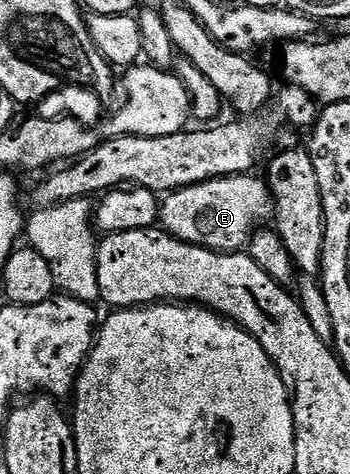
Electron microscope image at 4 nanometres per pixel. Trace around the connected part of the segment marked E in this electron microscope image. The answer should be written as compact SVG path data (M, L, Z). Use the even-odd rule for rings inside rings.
M235 173L228 177L216 177L190 185L186 189L176 189L161 202L160 225L171 237L193 245L203 245L206 249L216 249L224 253L242 251L249 246L250 238L263 223L274 221L274 197L270 186L255 175Z

